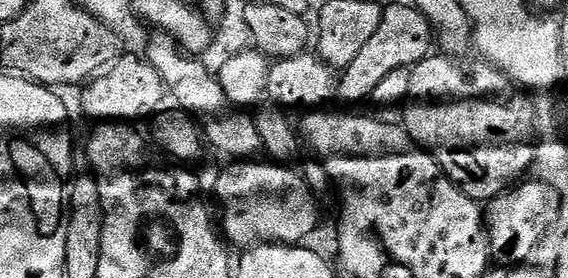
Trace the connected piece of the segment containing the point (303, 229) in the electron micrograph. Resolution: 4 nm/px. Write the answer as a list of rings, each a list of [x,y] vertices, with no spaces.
[[[312,158],[303,168],[303,176],[297,171],[291,170],[287,164],[268,164],[260,160],[247,160],[242,164],[231,164],[223,175],[217,178],[217,195],[223,205],[223,222],[221,218],[221,230],[226,241],[232,247],[243,246],[250,248],[264,244],[299,244],[307,238],[319,226],[319,206],[315,203],[315,194],[319,198],[327,198],[333,189],[333,183],[327,177],[327,169],[321,160]]]

